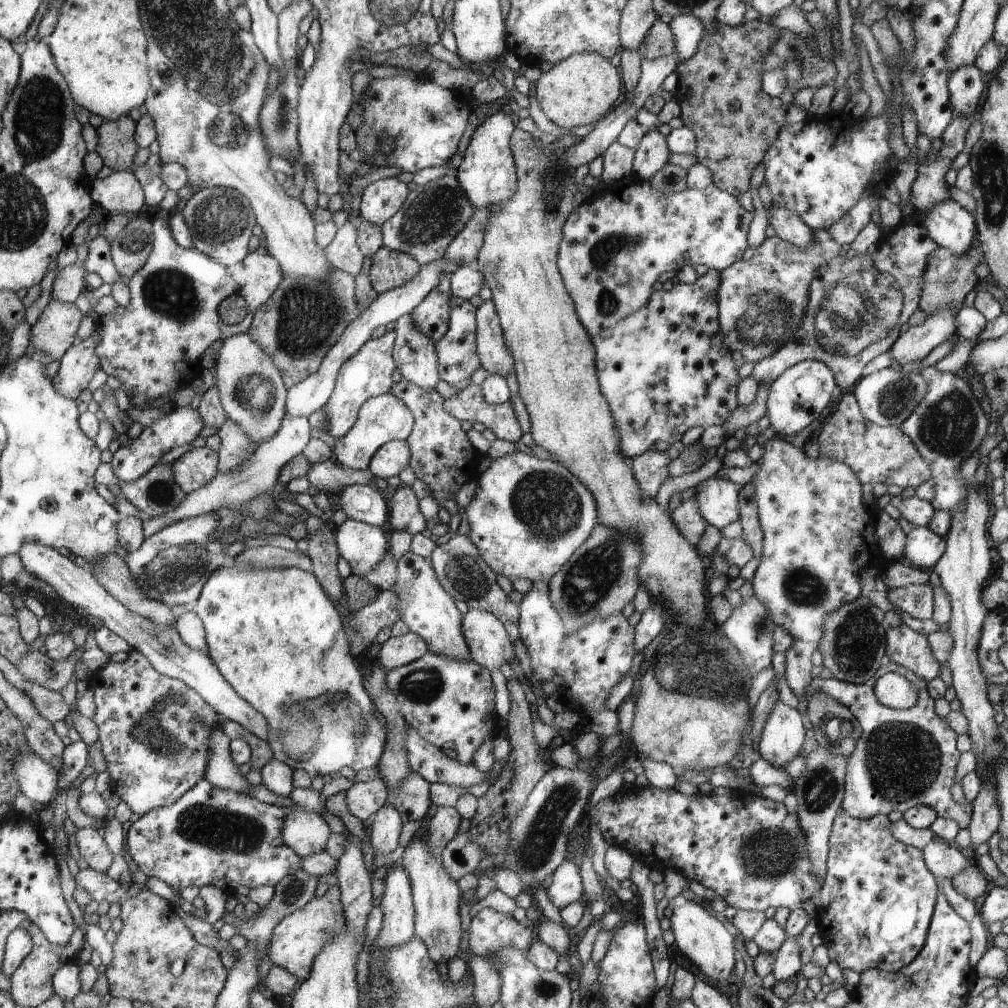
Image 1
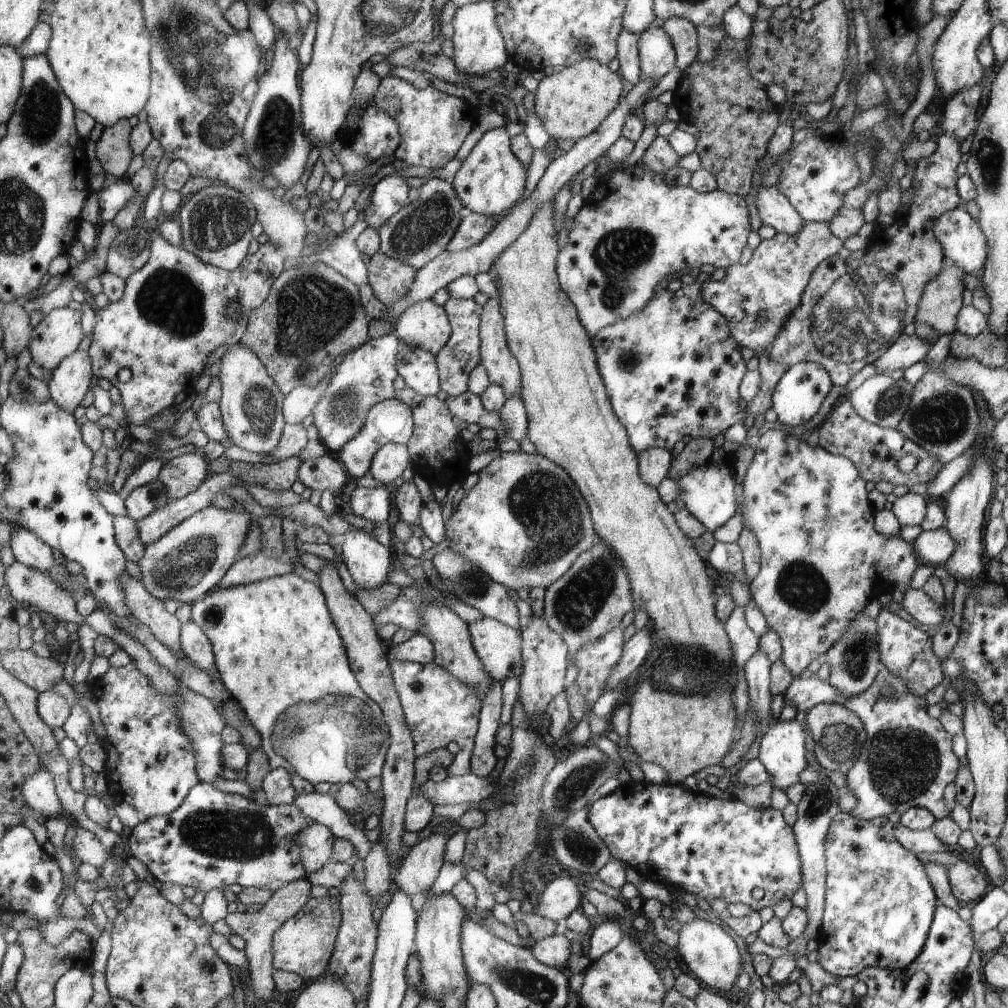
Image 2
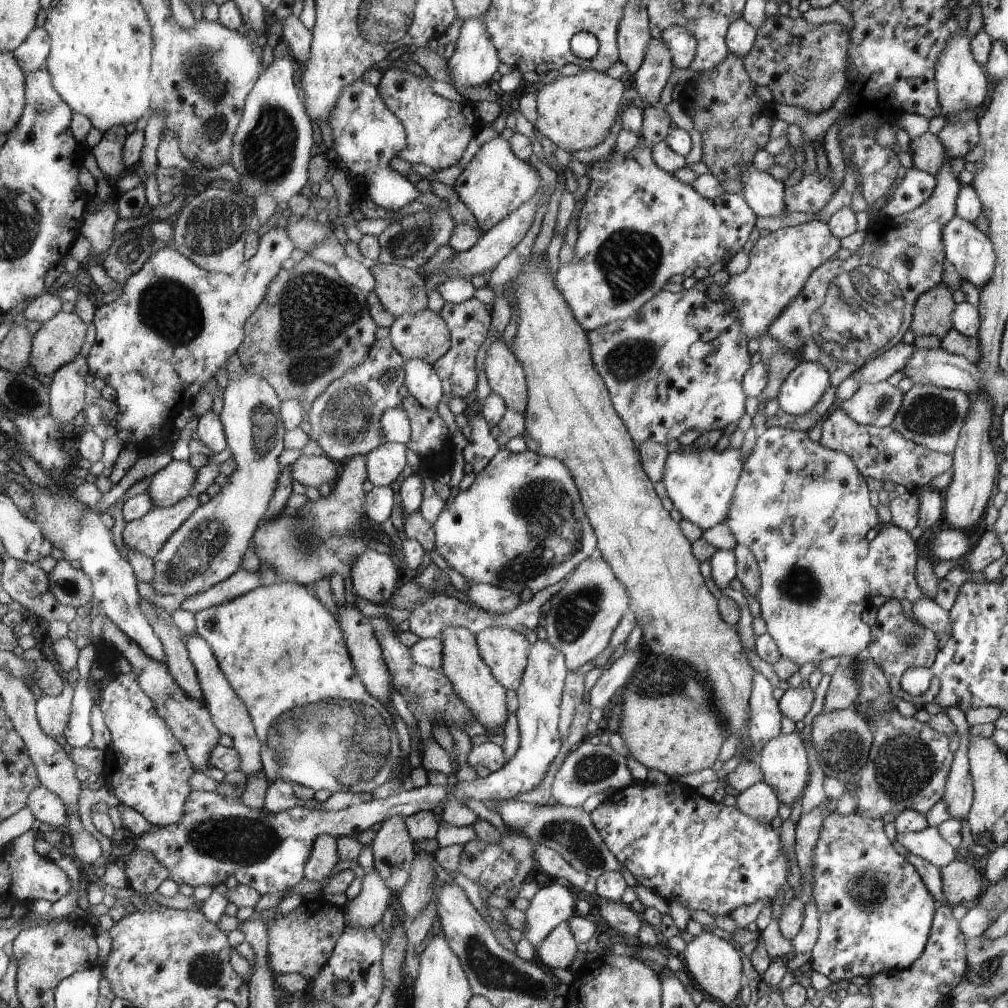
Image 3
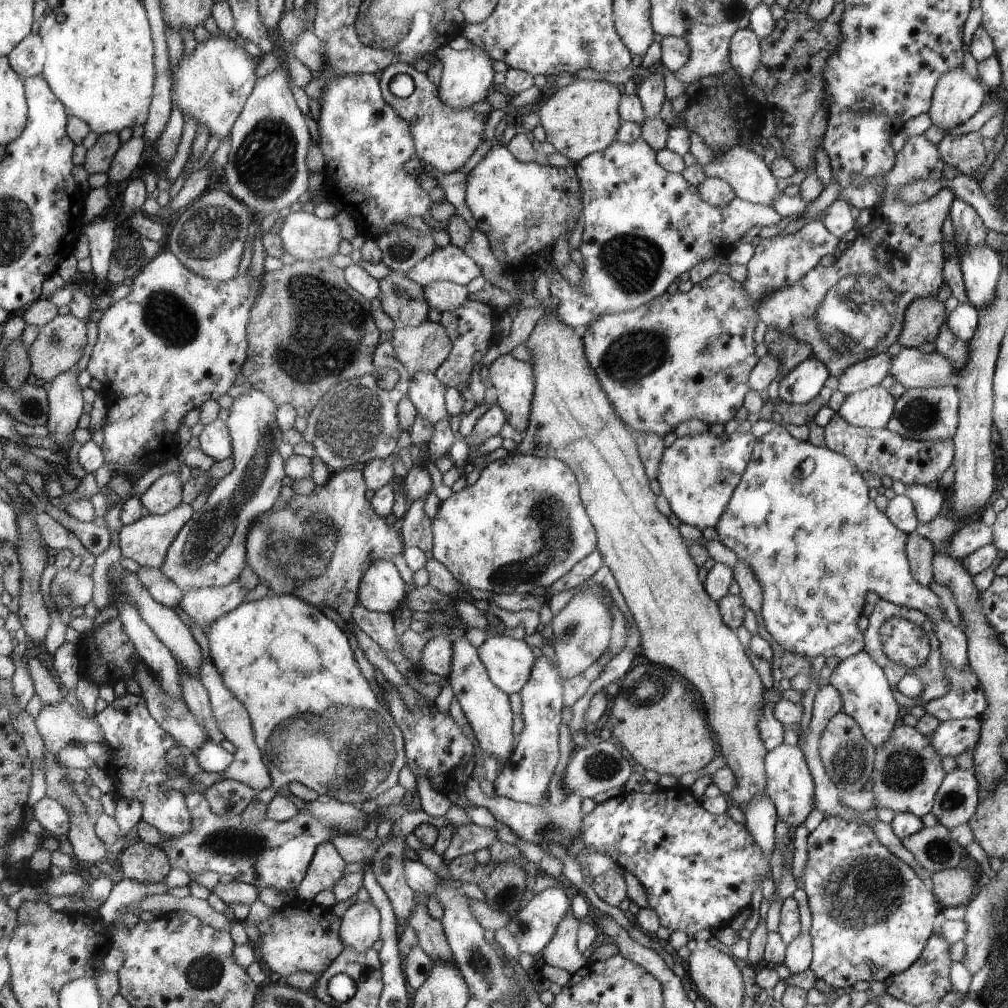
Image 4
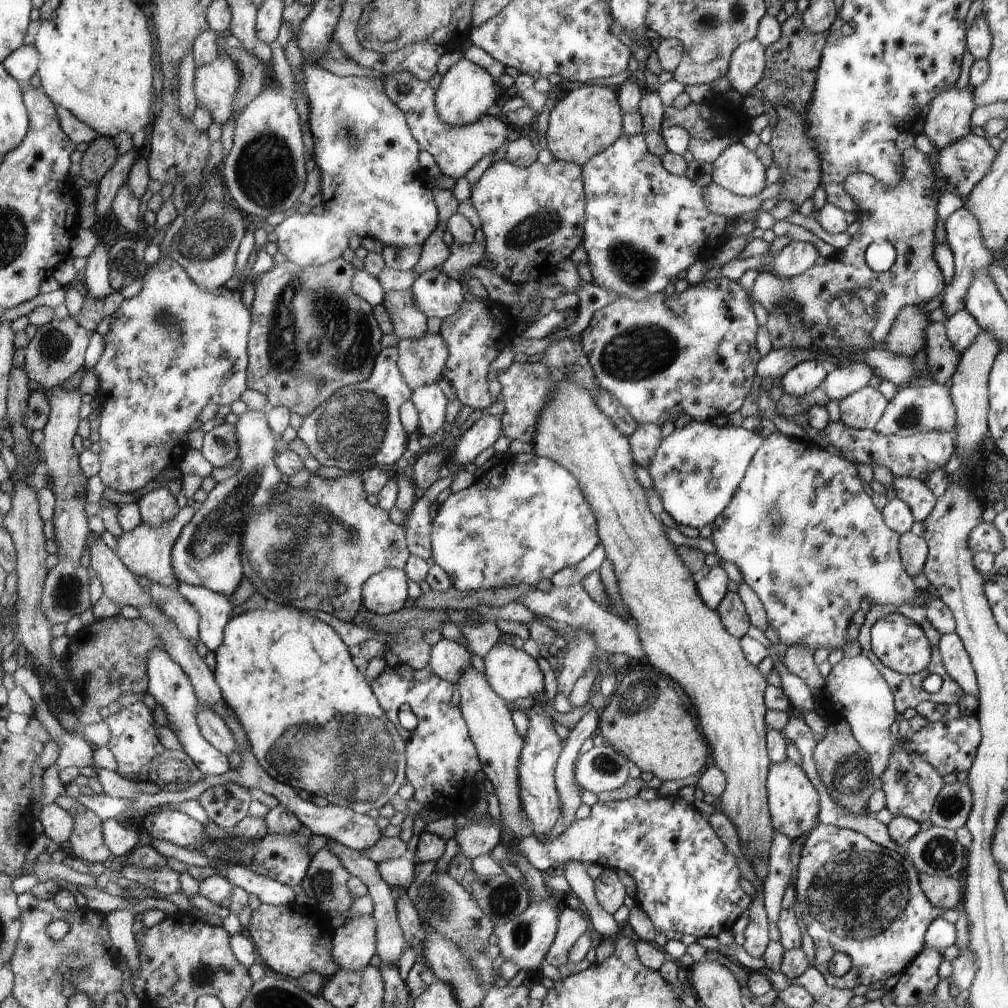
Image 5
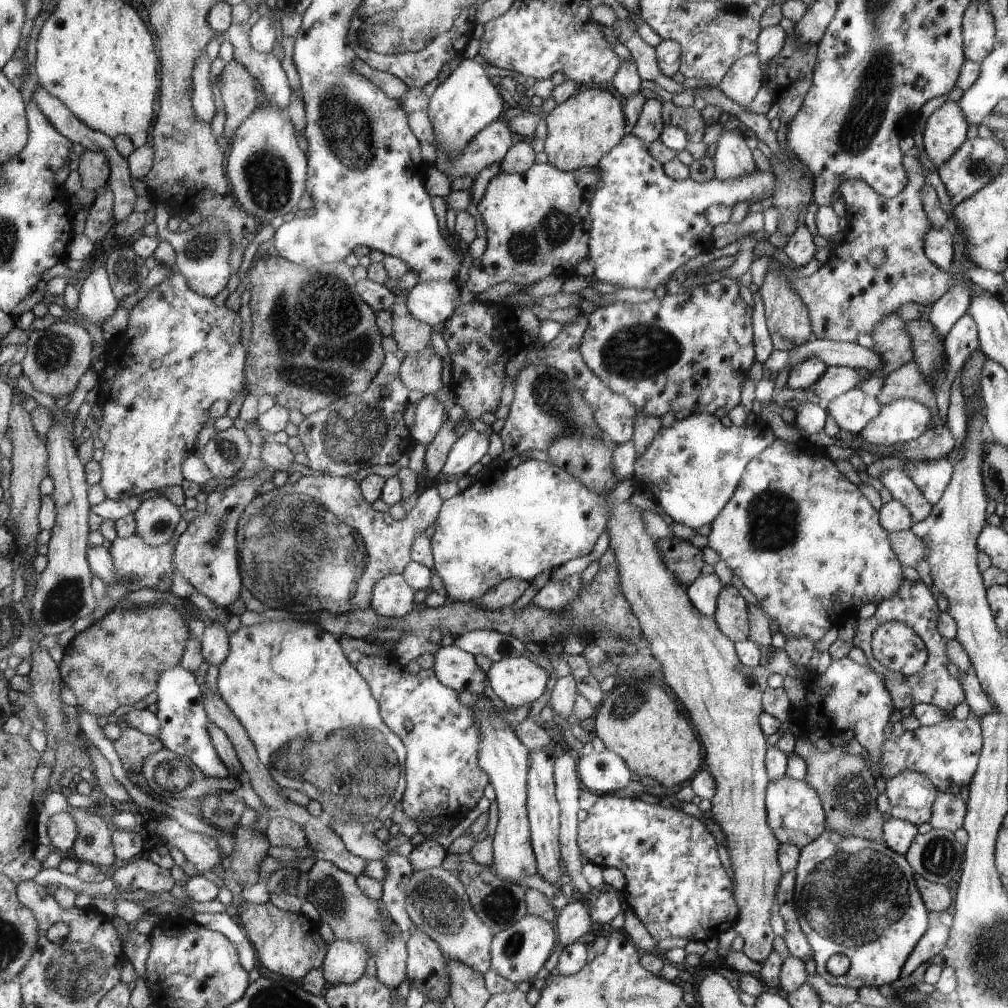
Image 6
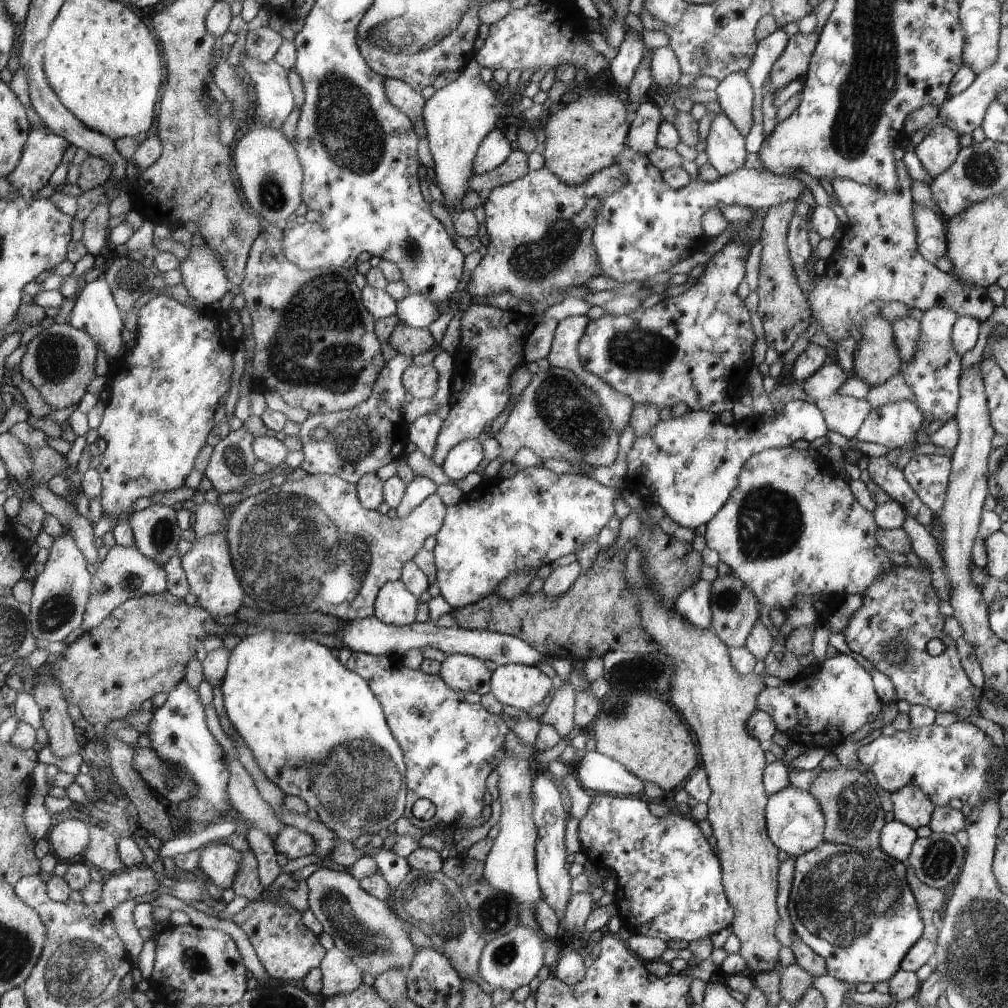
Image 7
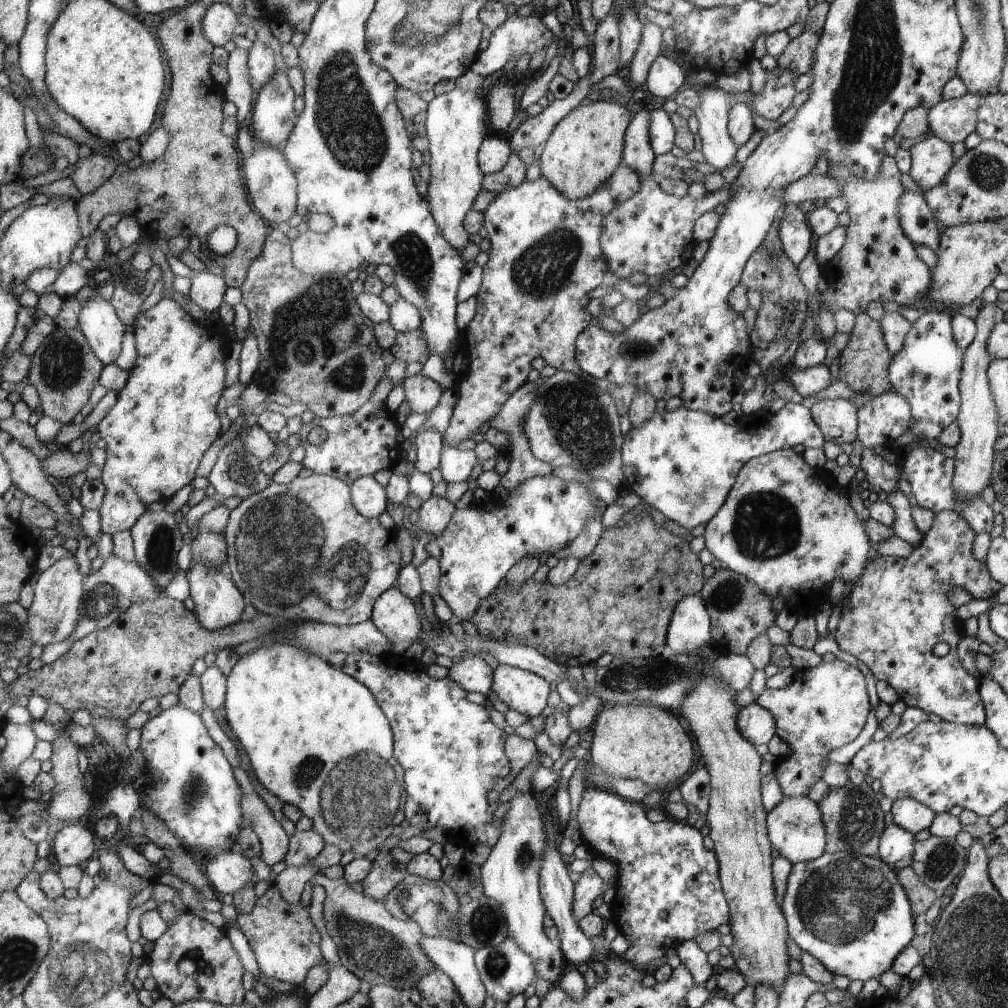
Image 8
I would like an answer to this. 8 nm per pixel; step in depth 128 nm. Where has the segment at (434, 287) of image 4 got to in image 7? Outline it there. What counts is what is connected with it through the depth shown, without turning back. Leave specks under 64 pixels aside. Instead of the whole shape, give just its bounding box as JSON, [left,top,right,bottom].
[395,293,441,329]

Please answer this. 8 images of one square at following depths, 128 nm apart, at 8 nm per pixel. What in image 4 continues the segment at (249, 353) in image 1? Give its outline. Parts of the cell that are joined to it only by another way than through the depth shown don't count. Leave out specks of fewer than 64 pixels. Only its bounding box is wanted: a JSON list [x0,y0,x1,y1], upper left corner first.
[161,387,285,594]

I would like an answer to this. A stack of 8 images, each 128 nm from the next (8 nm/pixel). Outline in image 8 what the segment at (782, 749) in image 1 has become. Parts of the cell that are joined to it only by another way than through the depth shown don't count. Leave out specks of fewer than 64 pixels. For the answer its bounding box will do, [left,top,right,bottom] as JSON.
[768,796,828,864]

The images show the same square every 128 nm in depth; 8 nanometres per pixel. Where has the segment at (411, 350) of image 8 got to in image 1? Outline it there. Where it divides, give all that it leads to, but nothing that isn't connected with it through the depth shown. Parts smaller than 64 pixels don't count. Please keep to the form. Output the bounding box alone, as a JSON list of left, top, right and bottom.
[369,246,422,295]

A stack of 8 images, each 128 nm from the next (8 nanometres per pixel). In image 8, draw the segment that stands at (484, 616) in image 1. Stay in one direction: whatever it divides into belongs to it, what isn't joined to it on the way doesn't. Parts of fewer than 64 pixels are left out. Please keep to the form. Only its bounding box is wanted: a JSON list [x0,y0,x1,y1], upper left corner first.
[493,664,552,719]

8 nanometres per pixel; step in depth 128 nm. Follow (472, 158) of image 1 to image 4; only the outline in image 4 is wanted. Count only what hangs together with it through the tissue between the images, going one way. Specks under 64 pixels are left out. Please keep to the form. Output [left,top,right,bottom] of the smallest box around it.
[465,144,583,270]

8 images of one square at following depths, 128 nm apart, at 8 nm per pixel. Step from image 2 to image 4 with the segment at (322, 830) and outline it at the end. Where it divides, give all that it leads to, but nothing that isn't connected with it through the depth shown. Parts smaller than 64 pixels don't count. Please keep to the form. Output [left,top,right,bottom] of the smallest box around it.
[297,842,346,901]

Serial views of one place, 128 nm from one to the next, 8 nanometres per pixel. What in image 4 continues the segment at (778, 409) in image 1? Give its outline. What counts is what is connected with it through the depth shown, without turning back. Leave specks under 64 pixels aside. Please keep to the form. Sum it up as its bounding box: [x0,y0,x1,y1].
[780,356,829,405]

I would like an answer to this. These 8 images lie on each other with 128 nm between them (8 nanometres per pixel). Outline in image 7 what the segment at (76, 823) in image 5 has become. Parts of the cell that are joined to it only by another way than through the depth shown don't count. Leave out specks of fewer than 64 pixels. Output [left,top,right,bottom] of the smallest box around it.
[82,823,126,874]

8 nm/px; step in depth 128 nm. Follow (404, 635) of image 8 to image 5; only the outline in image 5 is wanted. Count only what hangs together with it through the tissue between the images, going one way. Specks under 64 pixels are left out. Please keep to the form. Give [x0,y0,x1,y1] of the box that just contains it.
[364,568,408,615]

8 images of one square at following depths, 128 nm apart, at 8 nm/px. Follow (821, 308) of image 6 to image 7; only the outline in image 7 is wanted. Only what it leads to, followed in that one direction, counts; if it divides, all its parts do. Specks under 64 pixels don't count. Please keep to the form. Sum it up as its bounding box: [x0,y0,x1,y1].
[808,158,995,343]

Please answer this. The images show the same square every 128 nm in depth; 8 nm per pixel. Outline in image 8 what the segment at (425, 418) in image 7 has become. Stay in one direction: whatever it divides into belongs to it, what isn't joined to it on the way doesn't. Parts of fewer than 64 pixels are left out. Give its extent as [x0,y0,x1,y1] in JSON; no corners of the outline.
[414,428,445,474]

